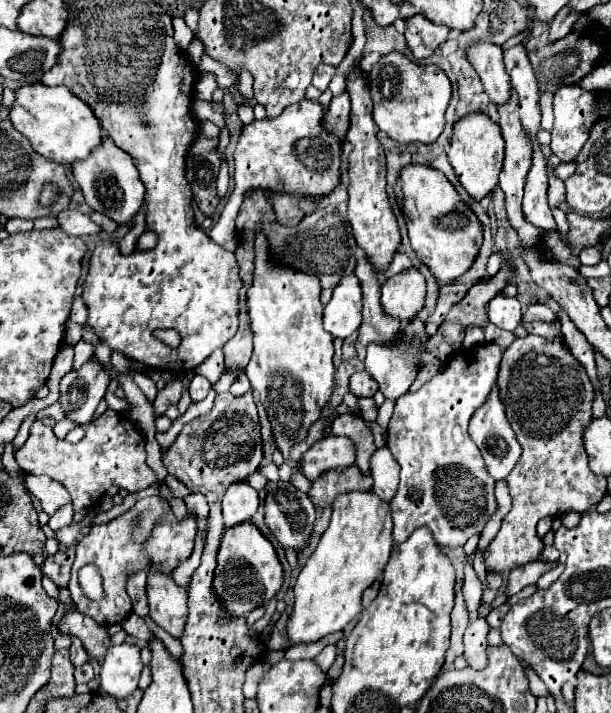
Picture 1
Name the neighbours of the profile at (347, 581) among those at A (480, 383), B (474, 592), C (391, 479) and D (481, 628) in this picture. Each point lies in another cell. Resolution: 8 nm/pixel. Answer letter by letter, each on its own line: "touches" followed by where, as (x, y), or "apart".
A: touches (392, 522)
B: apart
C: touches (379, 496)
D: apart

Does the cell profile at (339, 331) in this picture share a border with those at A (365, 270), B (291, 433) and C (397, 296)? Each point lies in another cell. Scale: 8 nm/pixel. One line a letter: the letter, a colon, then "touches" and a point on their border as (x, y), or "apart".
A: touches (361, 299)
B: touches (323, 324)
C: apart

